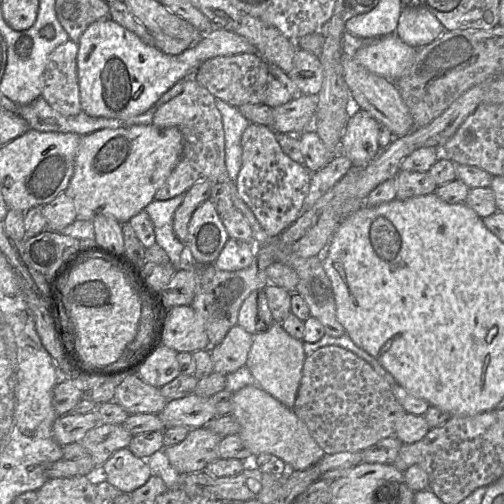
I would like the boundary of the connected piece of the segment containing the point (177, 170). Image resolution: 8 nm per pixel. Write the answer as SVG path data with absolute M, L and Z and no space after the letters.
M193 77L185 79L183 91L176 97L161 105L154 114L152 125L159 129L177 128L183 139L181 157L164 185L155 193L154 199L165 201L186 193L194 184L206 180L228 185L234 207L247 220L256 247L272 244L278 238L271 238L261 227L251 209L238 194L236 183L231 180L225 164L225 140L222 116L215 97Z

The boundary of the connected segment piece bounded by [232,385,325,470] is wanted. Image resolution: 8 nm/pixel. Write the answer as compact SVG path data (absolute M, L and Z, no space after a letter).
M248 385L233 393L232 414L240 425L239 435L254 456L269 453L283 460L288 470L304 470L316 465L325 455L293 409L283 405L258 385Z

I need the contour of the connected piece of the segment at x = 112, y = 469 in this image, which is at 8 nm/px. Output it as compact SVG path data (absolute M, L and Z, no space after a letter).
M121 448L100 466L99 476L120 493L130 494L148 481L151 470L147 459L135 456L129 448Z

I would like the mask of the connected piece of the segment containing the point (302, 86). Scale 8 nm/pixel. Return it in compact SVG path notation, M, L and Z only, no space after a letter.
M296 47L293 65L292 71L287 75L297 86L298 95L317 95L323 86L324 79L319 57Z

